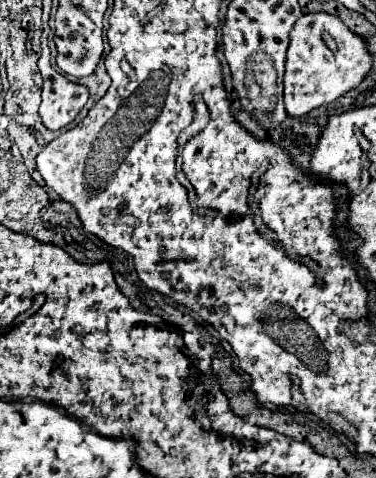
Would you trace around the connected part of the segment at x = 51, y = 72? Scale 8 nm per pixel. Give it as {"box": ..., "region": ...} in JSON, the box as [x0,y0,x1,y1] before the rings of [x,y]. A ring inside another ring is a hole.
{"box":[38,36,88,130],"region":[[[42,36],[42,54],[38,60],[38,68],[46,84],[42,86],[40,118],[48,130],[62,130],[70,122],[74,122],[74,118],[86,104],[88,90],[82,84],[70,82],[52,68],[46,36]]]}

